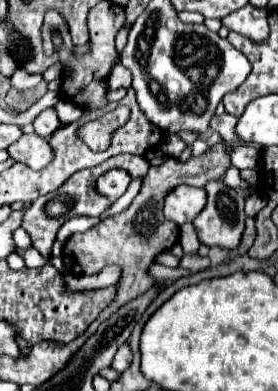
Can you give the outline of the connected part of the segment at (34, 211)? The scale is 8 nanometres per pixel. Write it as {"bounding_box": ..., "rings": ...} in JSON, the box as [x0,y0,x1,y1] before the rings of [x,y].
{"bounding_box":[24,154,150,254],"rings":[[[120,154],[120,156],[114,156],[114,158],[108,158],[106,162],[102,162],[100,166],[94,166],[92,170],[82,170],[82,172],[76,172],[74,176],[70,176],[56,192],[50,192],[38,200],[34,200],[30,204],[30,208],[24,212],[24,230],[32,236],[32,244],[34,248],[40,252],[40,254],[50,254],[50,248],[56,240],[56,232],[60,230],[60,226],[74,218],[74,216],[100,216],[102,212],[106,212],[112,202],[104,200],[104,196],[100,196],[94,188],[98,176],[102,176],[104,172],[112,170],[112,168],[122,168],[126,170],[128,174],[146,174],[150,164],[146,162],[146,158],[142,156],[132,156],[132,154]]]}

